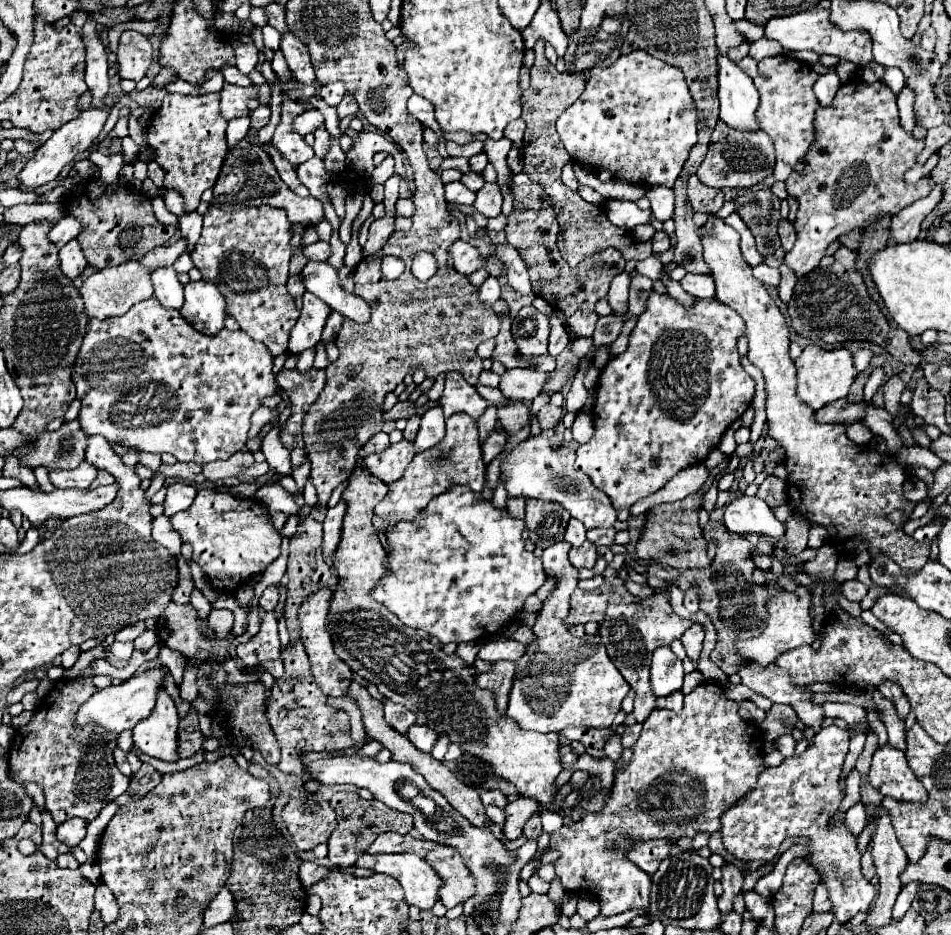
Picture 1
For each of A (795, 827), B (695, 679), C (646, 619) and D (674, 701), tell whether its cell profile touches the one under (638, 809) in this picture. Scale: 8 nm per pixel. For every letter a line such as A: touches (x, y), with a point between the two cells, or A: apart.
A: touches (740, 799)
B: touches (694, 688)
C: touches (649, 714)
D: touches (673, 710)

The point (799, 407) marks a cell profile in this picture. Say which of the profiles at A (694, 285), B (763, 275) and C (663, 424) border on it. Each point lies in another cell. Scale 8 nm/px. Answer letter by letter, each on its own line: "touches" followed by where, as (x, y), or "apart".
A: touches (714, 284)
B: touches (757, 278)
C: touches (734, 310)

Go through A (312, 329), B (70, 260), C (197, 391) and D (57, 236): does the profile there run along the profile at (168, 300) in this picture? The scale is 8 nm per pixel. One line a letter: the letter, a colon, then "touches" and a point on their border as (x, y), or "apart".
A: apart
B: apart
C: touches (162, 304)
D: apart

